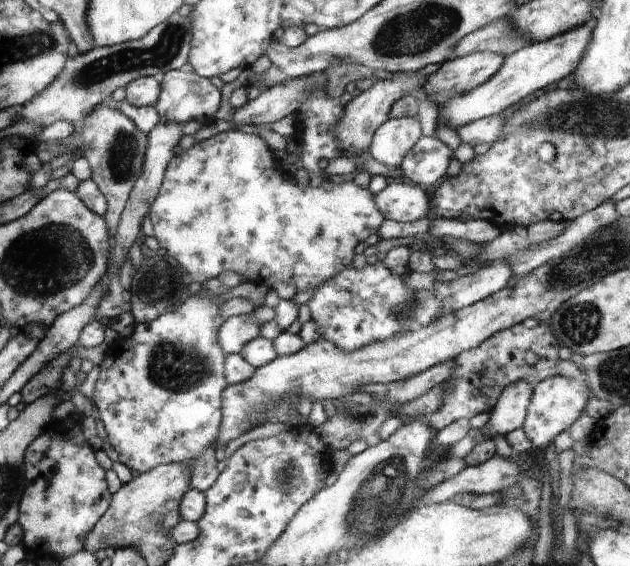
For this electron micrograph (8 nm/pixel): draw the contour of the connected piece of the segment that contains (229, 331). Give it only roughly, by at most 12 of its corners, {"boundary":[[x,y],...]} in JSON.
{"boundary":[[255,314],[224,319],[218,331],[221,349],[239,354],[260,335]]}

